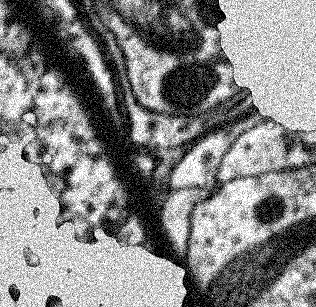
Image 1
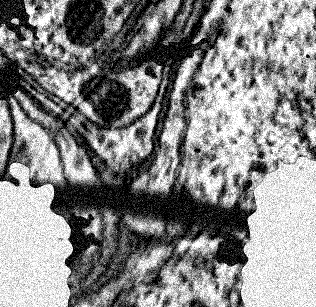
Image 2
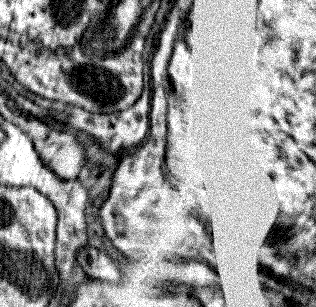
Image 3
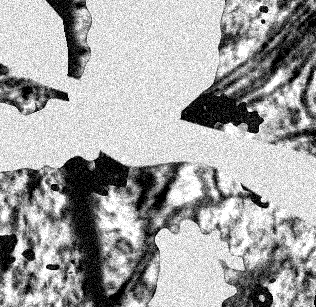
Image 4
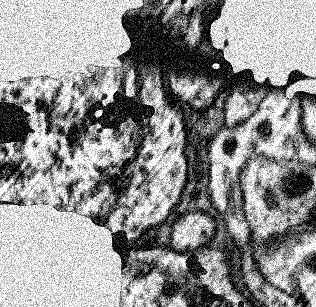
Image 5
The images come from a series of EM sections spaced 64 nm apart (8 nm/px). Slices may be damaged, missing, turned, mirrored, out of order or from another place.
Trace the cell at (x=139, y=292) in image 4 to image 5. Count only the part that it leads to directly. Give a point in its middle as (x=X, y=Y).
(x=194, y=230)

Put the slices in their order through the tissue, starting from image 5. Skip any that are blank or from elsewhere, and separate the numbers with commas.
5, 3, 2, 1, 4

